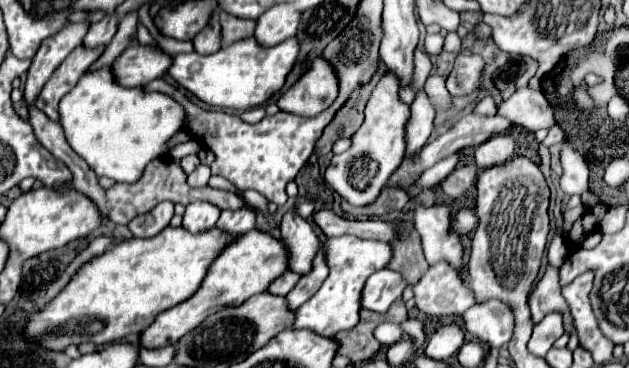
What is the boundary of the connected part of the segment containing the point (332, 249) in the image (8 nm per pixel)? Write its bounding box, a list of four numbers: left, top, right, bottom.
[295,236,391,338]

